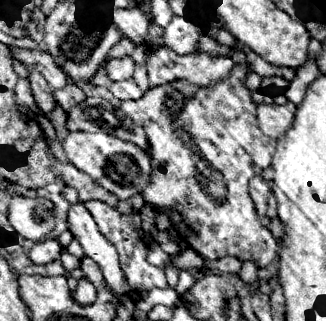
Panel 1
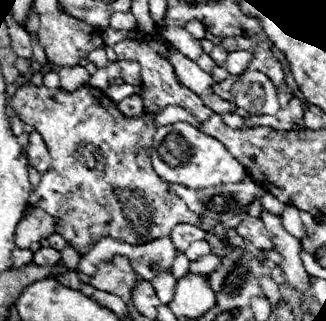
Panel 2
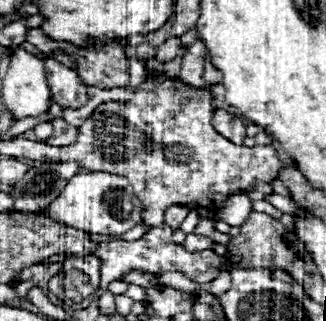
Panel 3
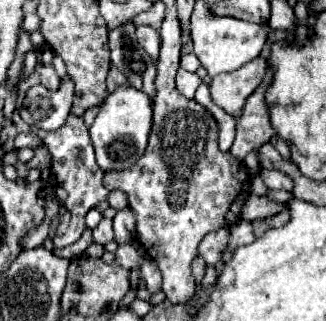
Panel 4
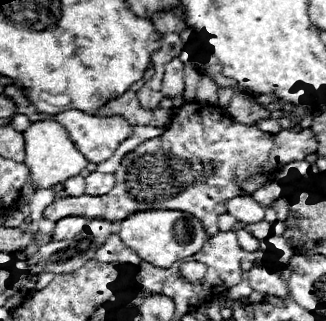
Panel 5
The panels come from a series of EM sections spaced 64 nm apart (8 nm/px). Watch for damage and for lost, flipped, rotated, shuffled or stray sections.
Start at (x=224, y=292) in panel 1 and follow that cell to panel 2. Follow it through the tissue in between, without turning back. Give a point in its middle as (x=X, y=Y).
(x=66, y=40)

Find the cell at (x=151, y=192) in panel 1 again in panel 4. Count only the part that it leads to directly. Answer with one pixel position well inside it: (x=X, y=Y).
(x=175, y=209)

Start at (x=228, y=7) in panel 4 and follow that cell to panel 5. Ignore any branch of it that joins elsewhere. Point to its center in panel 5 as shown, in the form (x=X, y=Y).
(x=3, y=139)

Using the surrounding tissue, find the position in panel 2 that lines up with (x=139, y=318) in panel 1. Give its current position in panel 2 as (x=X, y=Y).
(x=137, y=9)

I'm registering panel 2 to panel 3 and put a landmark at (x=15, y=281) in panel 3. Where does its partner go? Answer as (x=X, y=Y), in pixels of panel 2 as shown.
(x=301, y=130)

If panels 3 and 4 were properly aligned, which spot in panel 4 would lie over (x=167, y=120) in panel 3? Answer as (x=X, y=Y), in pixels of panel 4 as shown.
(x=211, y=187)

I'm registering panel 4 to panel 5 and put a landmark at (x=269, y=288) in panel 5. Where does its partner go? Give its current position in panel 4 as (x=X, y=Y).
(x=44, y=225)

